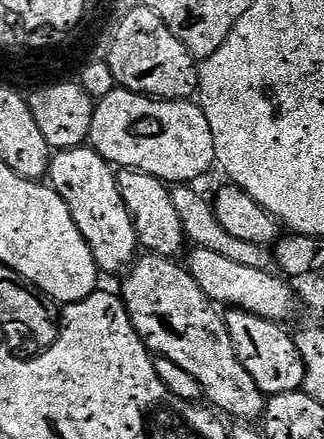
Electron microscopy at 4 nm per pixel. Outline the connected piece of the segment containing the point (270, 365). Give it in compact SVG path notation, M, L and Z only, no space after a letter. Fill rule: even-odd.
M239 308L229 309L226 321L234 352L238 360L242 360L242 368L254 376L254 384L258 384L262 393L266 396L285 394L303 387L306 364L302 360L302 352L298 352L295 337L291 333L288 335L281 323L271 322Z

